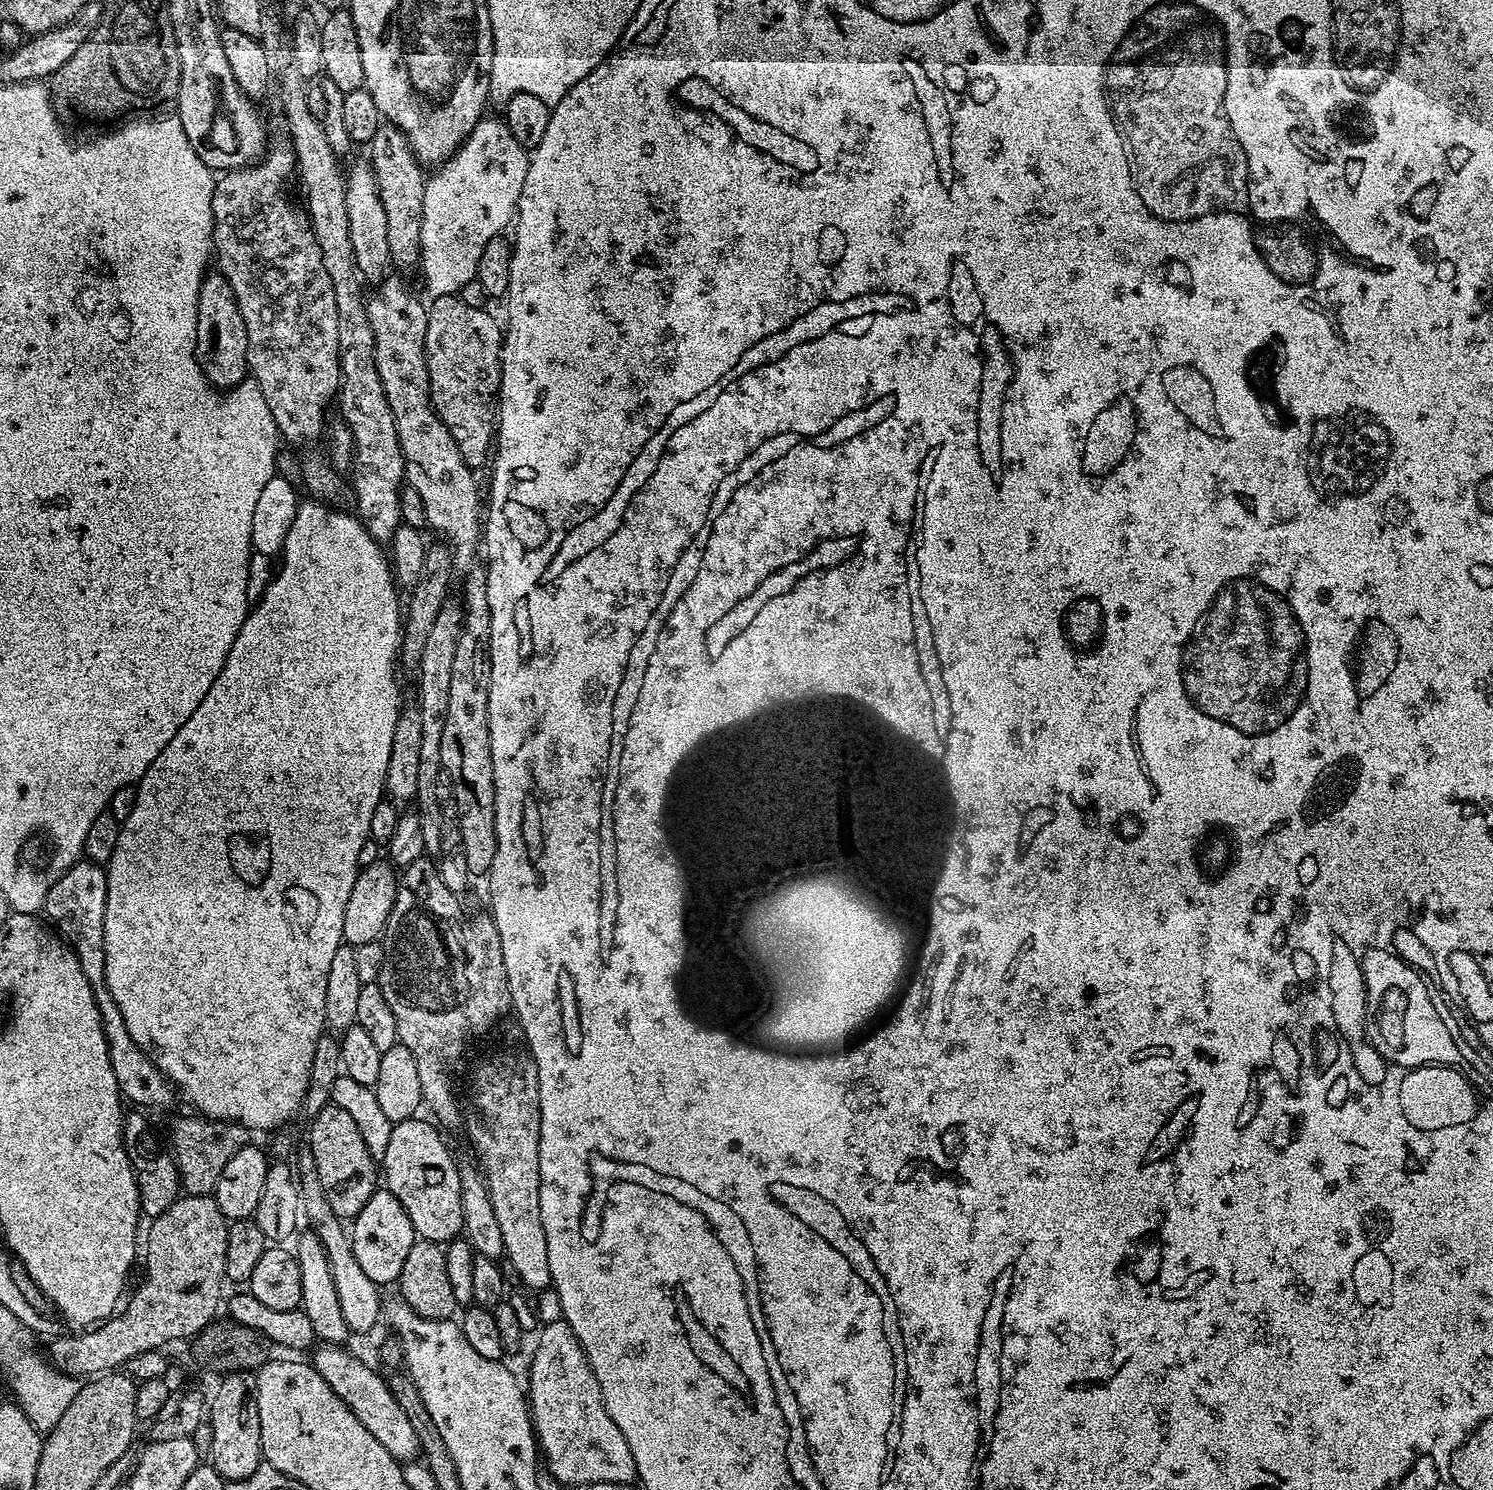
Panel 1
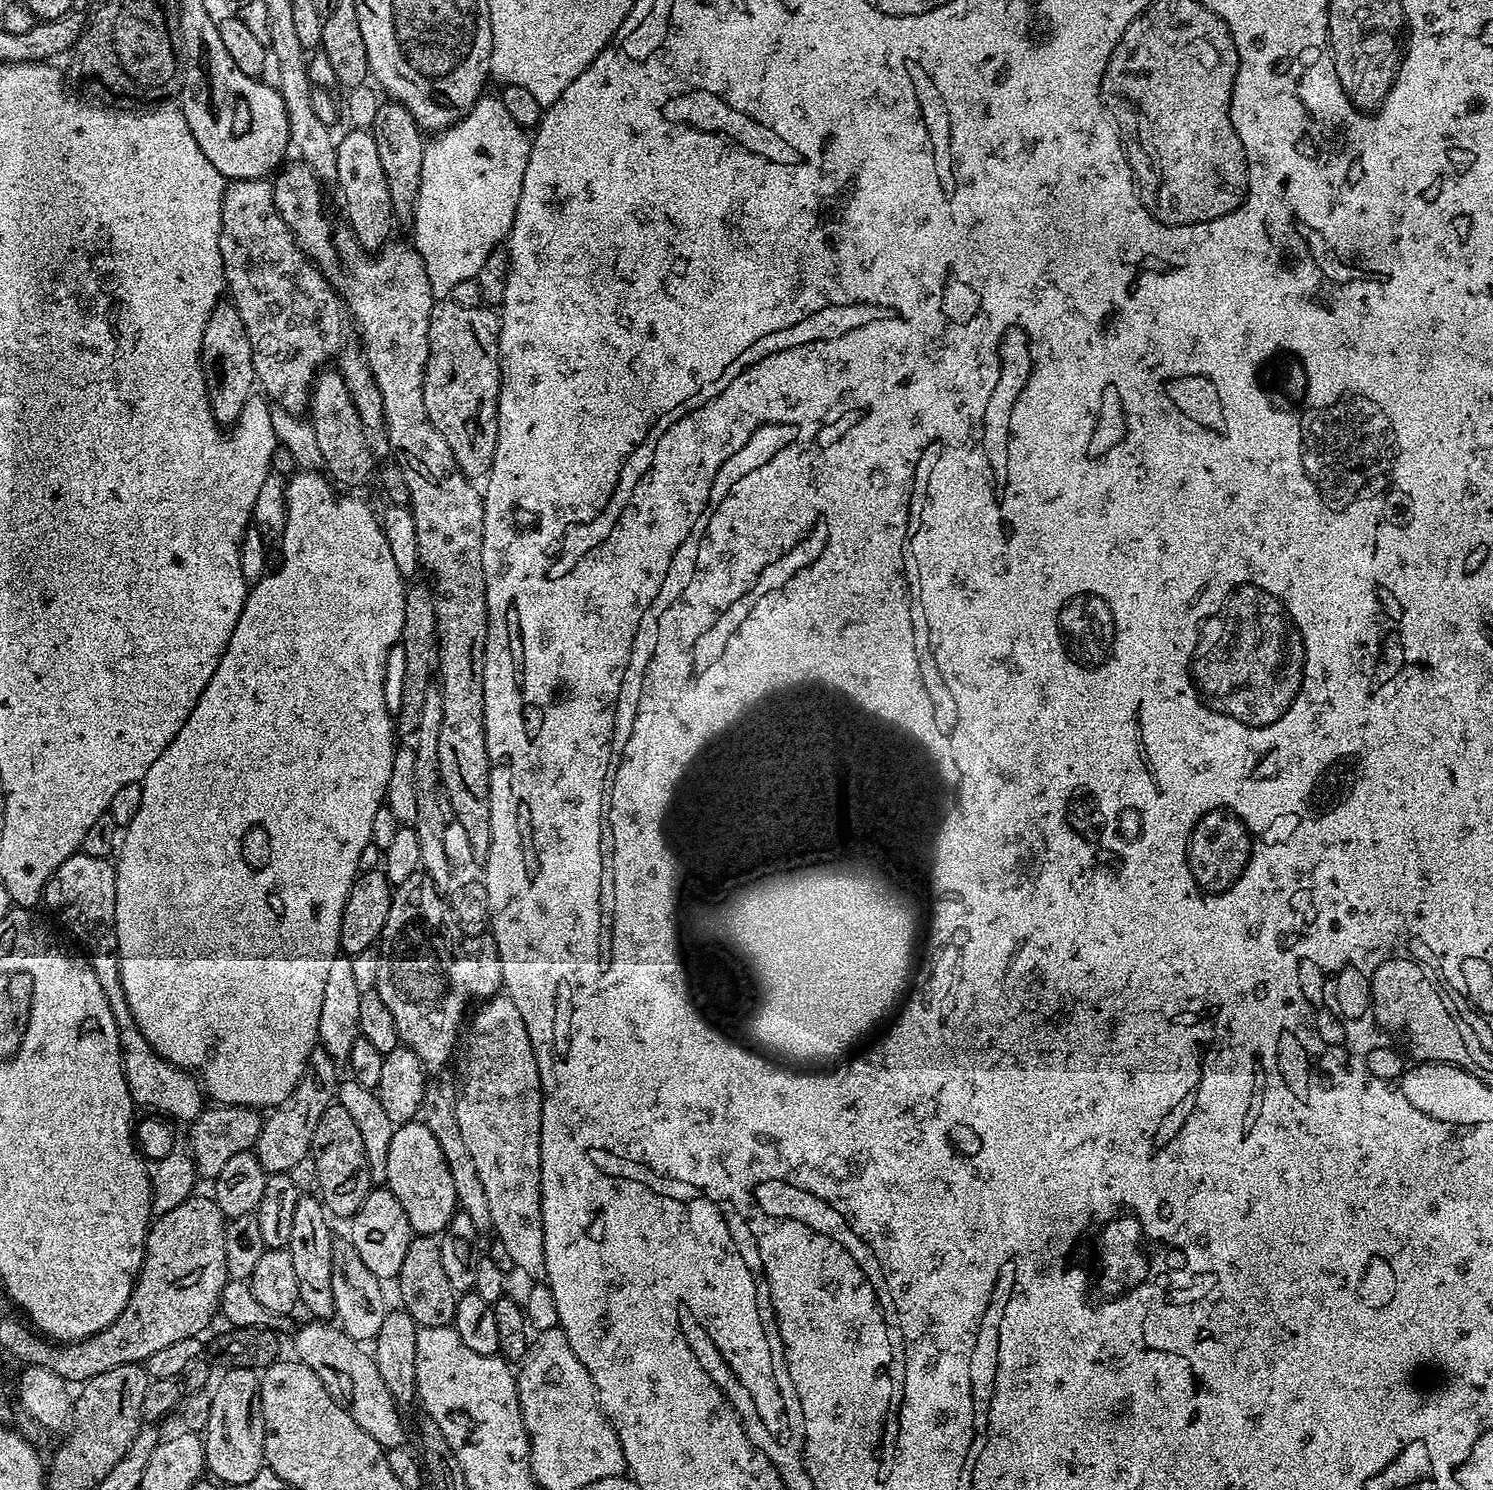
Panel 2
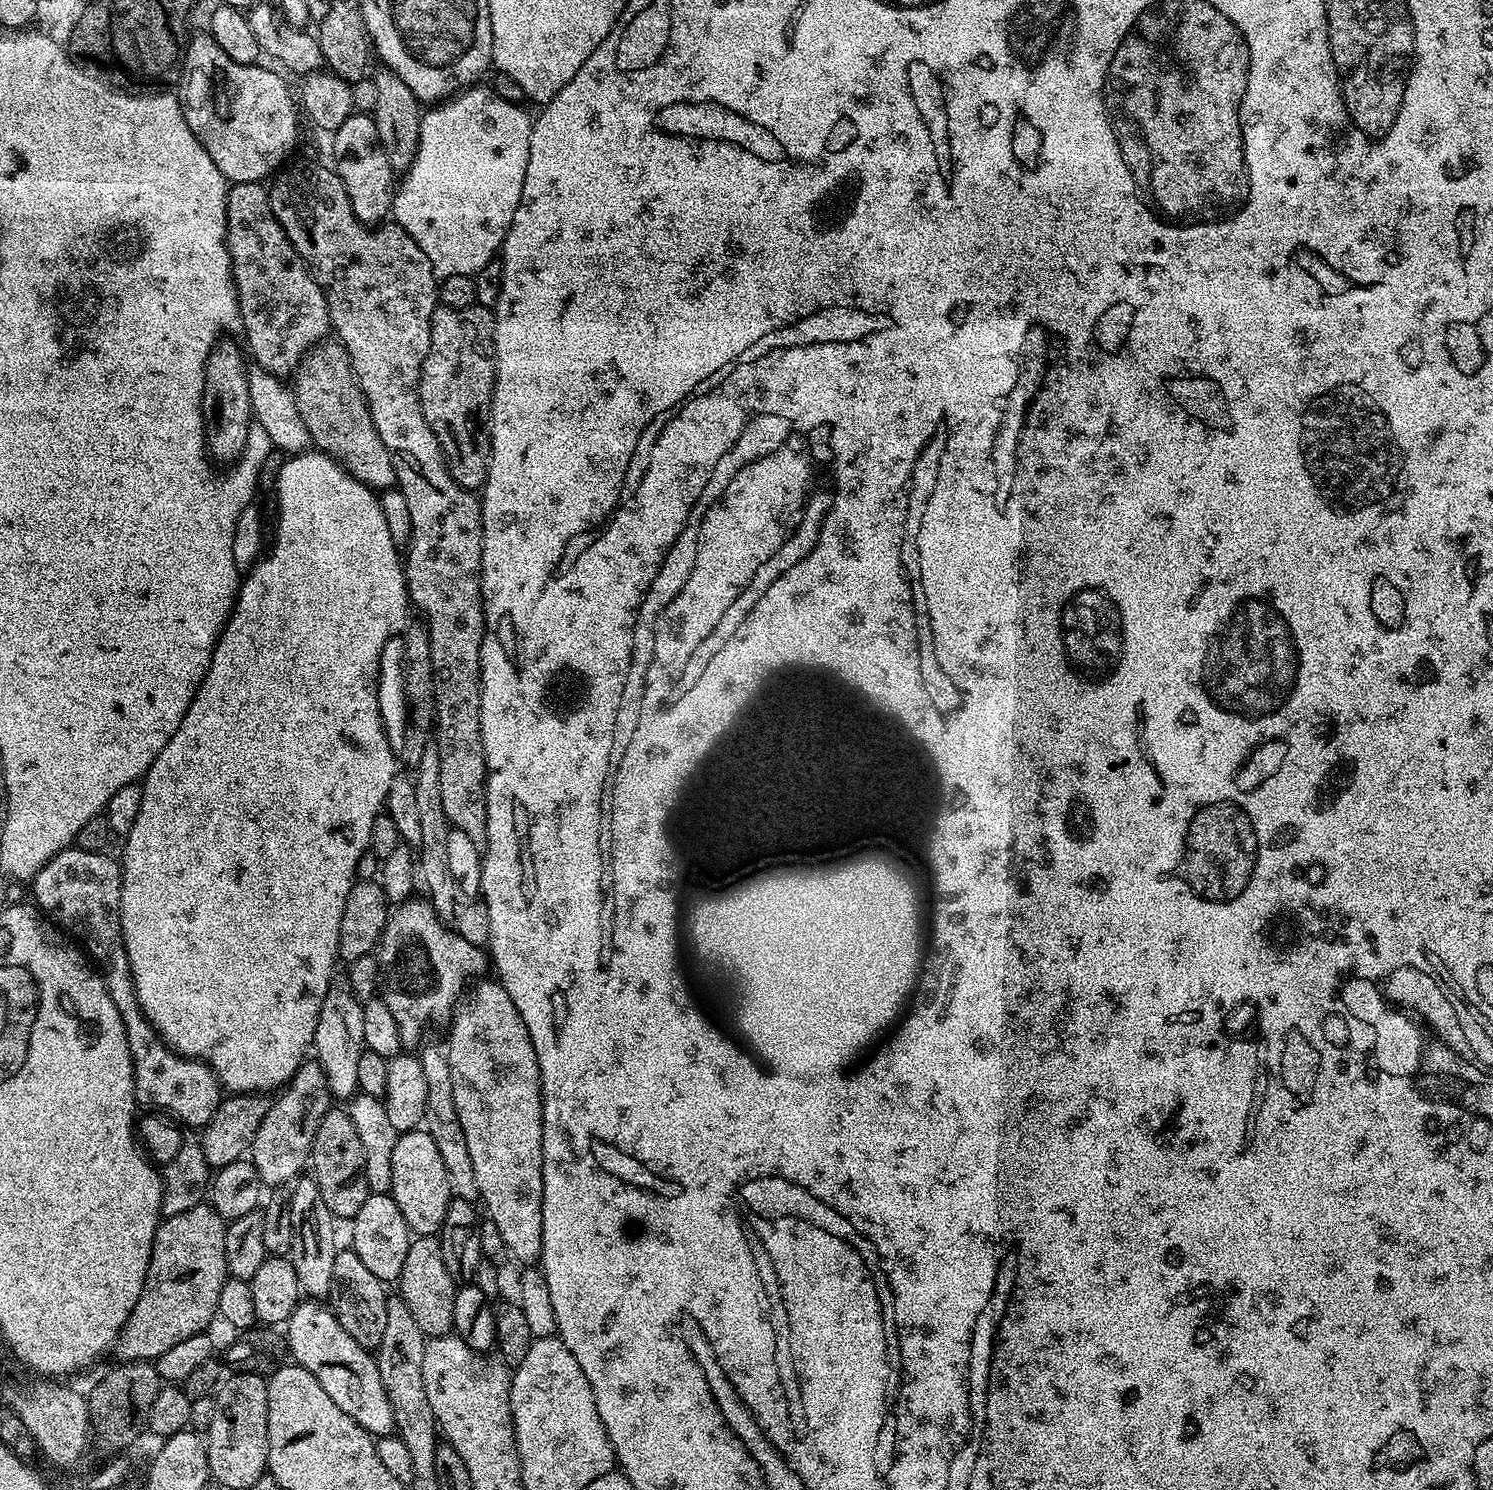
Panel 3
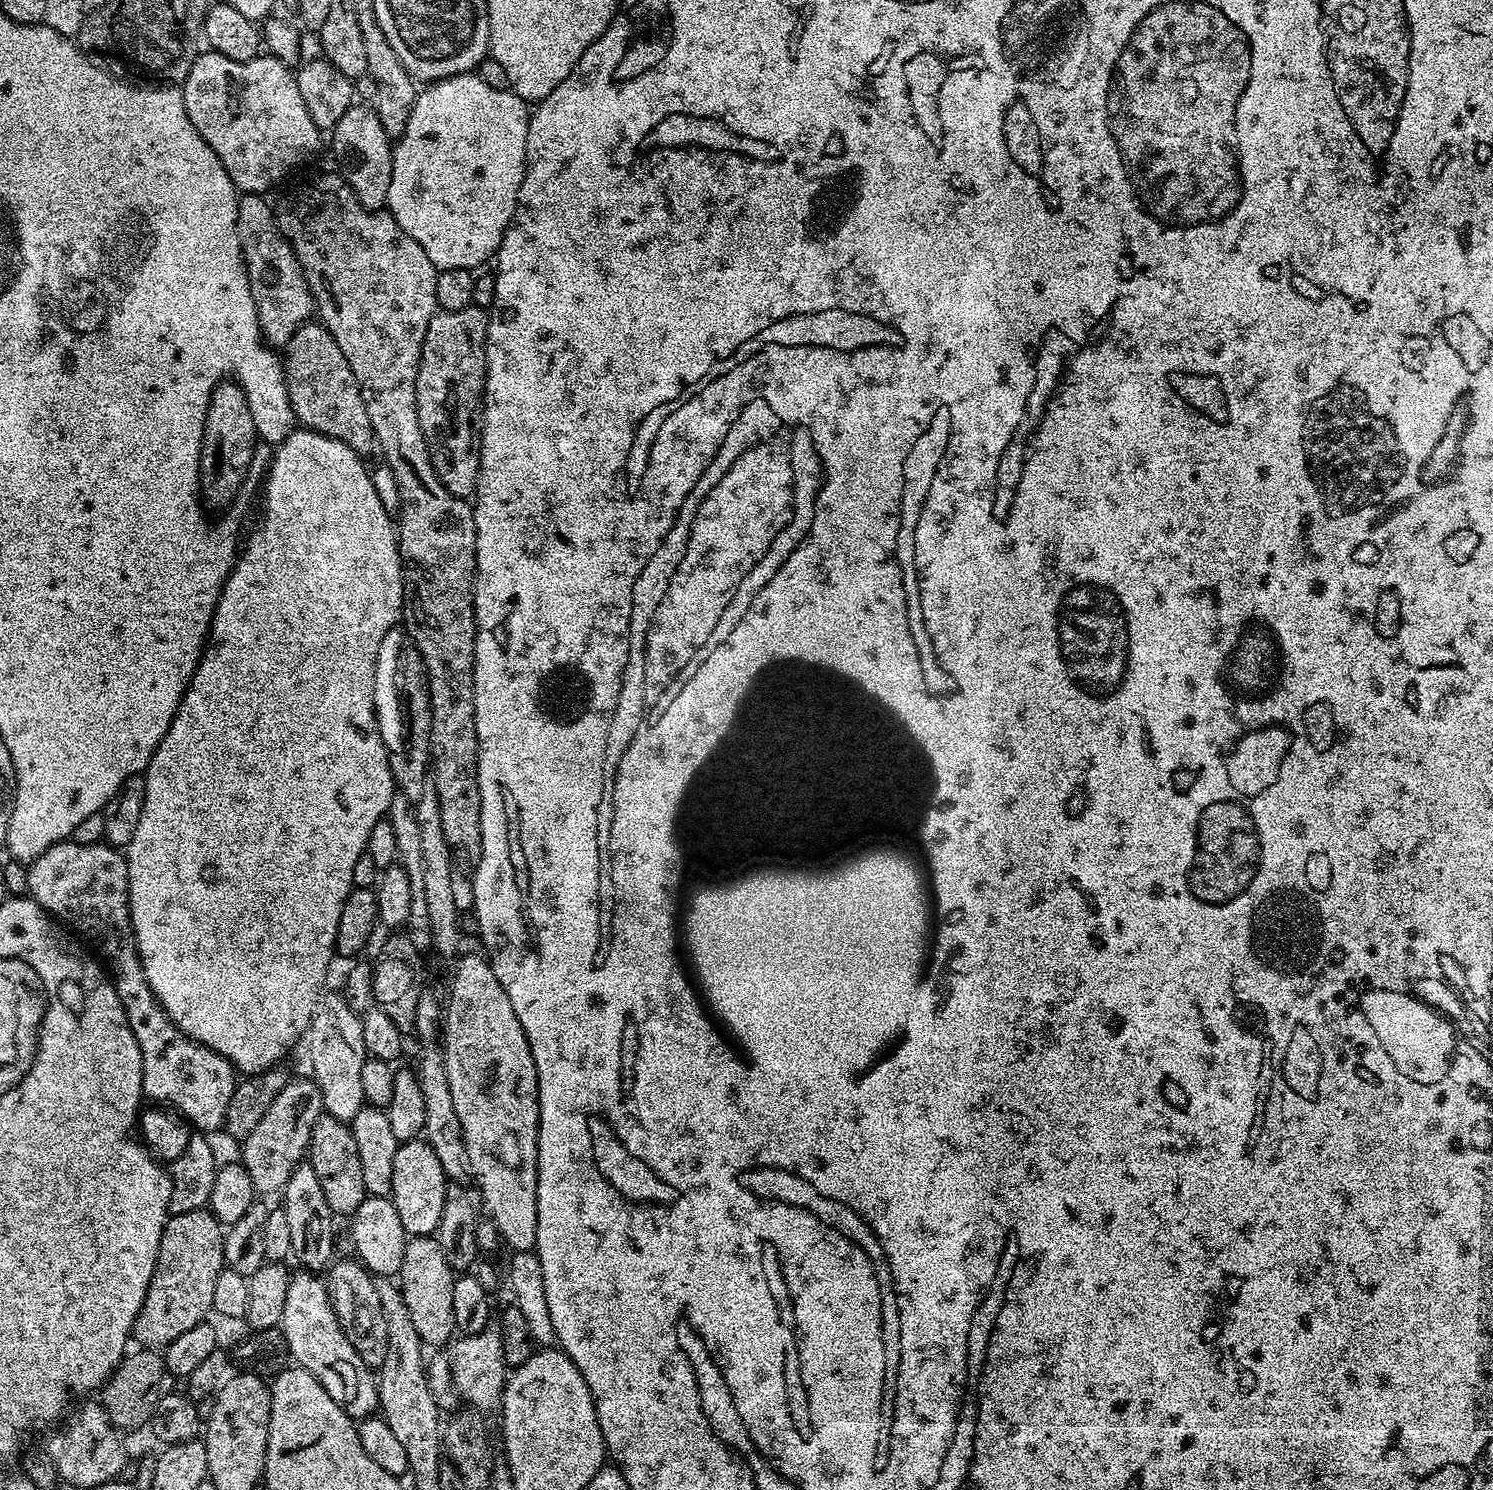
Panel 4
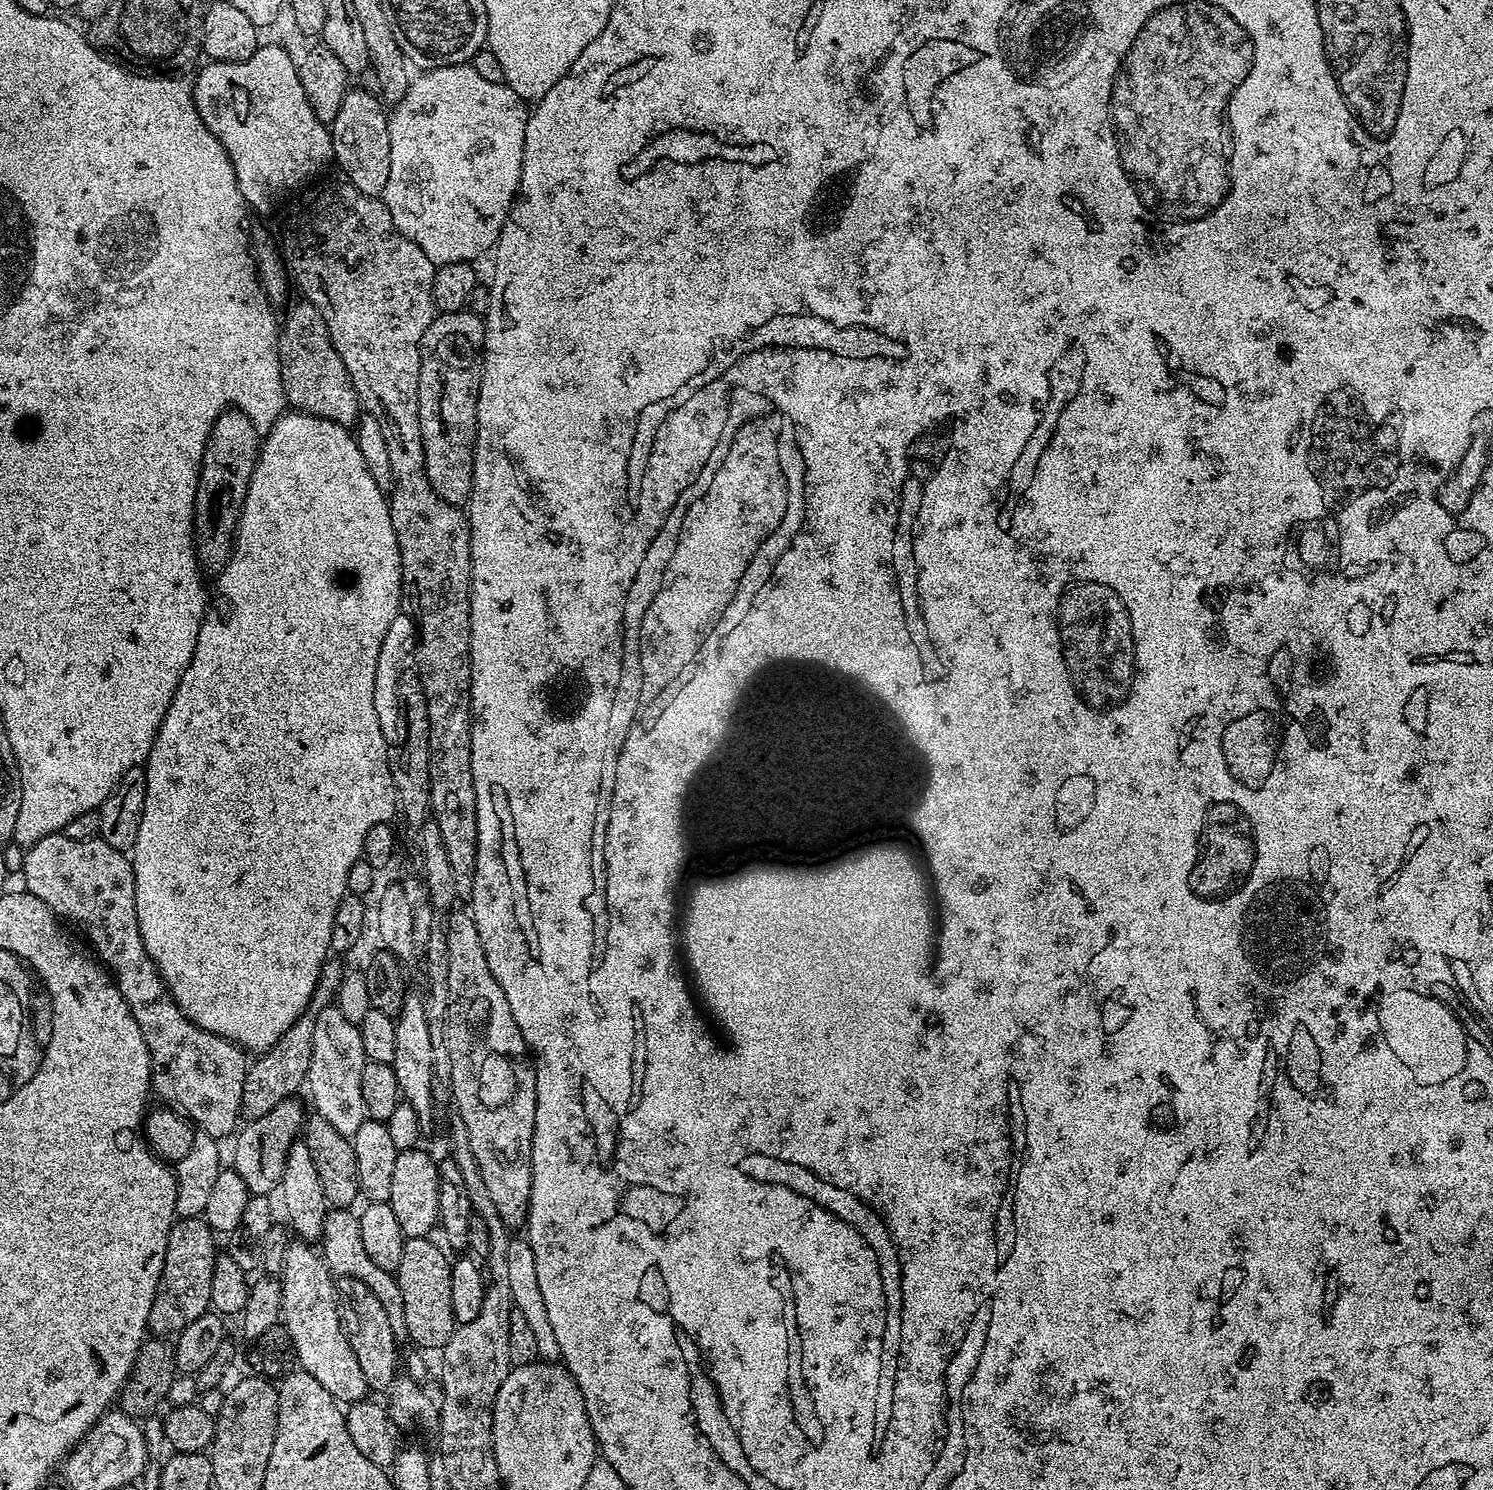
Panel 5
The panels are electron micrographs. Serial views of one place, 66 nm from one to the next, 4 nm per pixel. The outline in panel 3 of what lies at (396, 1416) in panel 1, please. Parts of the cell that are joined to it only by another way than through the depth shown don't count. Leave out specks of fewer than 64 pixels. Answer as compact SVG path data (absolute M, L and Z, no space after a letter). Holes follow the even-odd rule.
M301 1302L288 1319L286 1339L291 1359L310 1370L310 1374L322 1382L322 1390L334 1398L334 1406L350 1414L350 1418L354 1418L354 1422L358 1422L358 1426L365 1428L372 1437L393 1435L394 1410L390 1410L375 1355L342 1328L331 1307L323 1308L320 1304L323 1303Z

